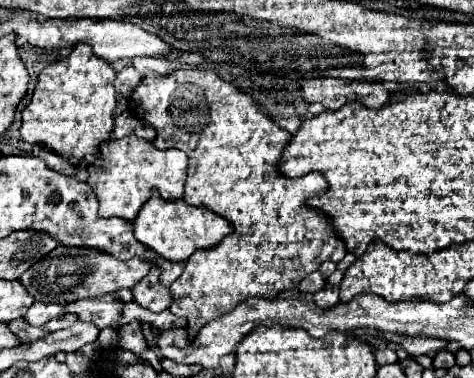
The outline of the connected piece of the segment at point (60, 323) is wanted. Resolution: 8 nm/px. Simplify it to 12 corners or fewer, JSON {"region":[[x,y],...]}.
{"region":[[62,315],[48,321],[42,329],[48,333],[66,329],[78,321],[76,315]]}

